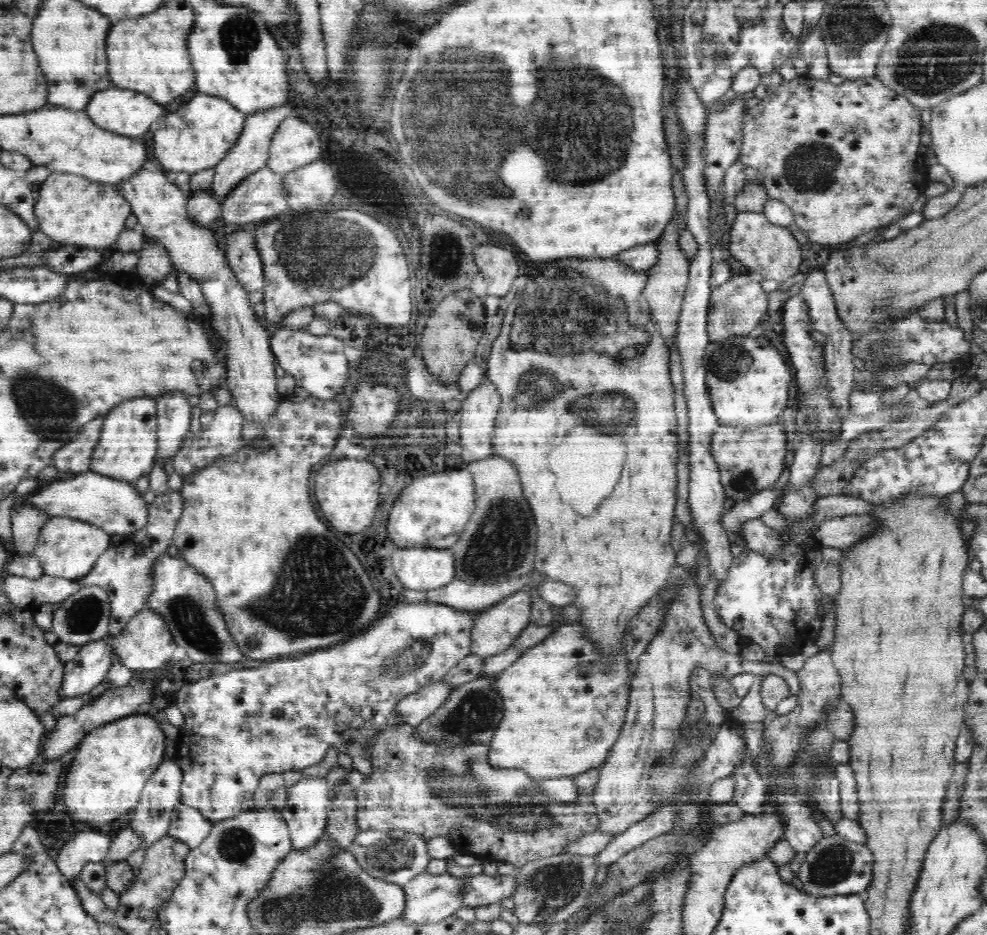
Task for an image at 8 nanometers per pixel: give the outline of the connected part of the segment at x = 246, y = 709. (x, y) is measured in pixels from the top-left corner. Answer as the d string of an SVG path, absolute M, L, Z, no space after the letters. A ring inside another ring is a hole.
M518 590L512 596L504 598L502 602L496 602L494 606L487 608L485 612L474 618L474 615L456 611L456 608L446 606L444 604L436 604L428 600L422 602L404 602L392 606L391 610L383 617L377 620L376 623L369 626L368 632L340 644L328 650L316 650L312 654L306 654L302 658L284 659L283 661L270 662L264 664L262 668L244 668L244 670L230 670L222 676L212 676L212 678L204 678L204 680L192 680L188 682L188 686L184 686L176 693L176 703L182 711L184 717L184 726L179 729L179 736L176 742L176 752L174 758L180 763L182 768L182 784L180 784L180 798L182 804L190 808L196 808L200 814L212 823L220 822L226 819L234 818L238 813L243 813L244 810L255 809L254 804L250 804L258 782L262 776L266 774L284 774L284 772L292 772L292 770L303 771L304 768L318 764L326 758L326 752L330 750L330 746L334 746L338 752L346 752L348 746L352 742L357 742L363 746L367 759L374 764L374 746L375 742L386 728L398 728L400 724L404 724L404 719L400 719L398 715L398 703L403 700L404 696L418 693L424 686L442 680L442 676L454 668L462 658L470 654L479 657L488 658L488 656L496 656L508 650L514 640L520 636L520 632L531 623L531 608L530 608L530 593L526 590ZM274 710L280 710L280 716L274 714Z

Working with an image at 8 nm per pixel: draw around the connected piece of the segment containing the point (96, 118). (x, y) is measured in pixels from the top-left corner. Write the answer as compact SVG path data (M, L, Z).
M112 86L96 93L85 112L100 129L106 129L109 132L125 137L141 139L144 134L157 127L156 120L162 118L166 111L162 109L160 104L150 100L144 94Z

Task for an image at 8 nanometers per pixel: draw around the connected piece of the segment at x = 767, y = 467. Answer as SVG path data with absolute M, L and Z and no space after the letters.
M782 424L763 425L738 432L736 426L720 426L712 436L712 455L718 463L720 481L724 486L729 505L748 500L754 494L771 489L784 474L786 458L786 434Z

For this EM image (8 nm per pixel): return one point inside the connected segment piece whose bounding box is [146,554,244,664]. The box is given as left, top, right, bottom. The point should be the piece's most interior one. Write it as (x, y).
(186, 600)

